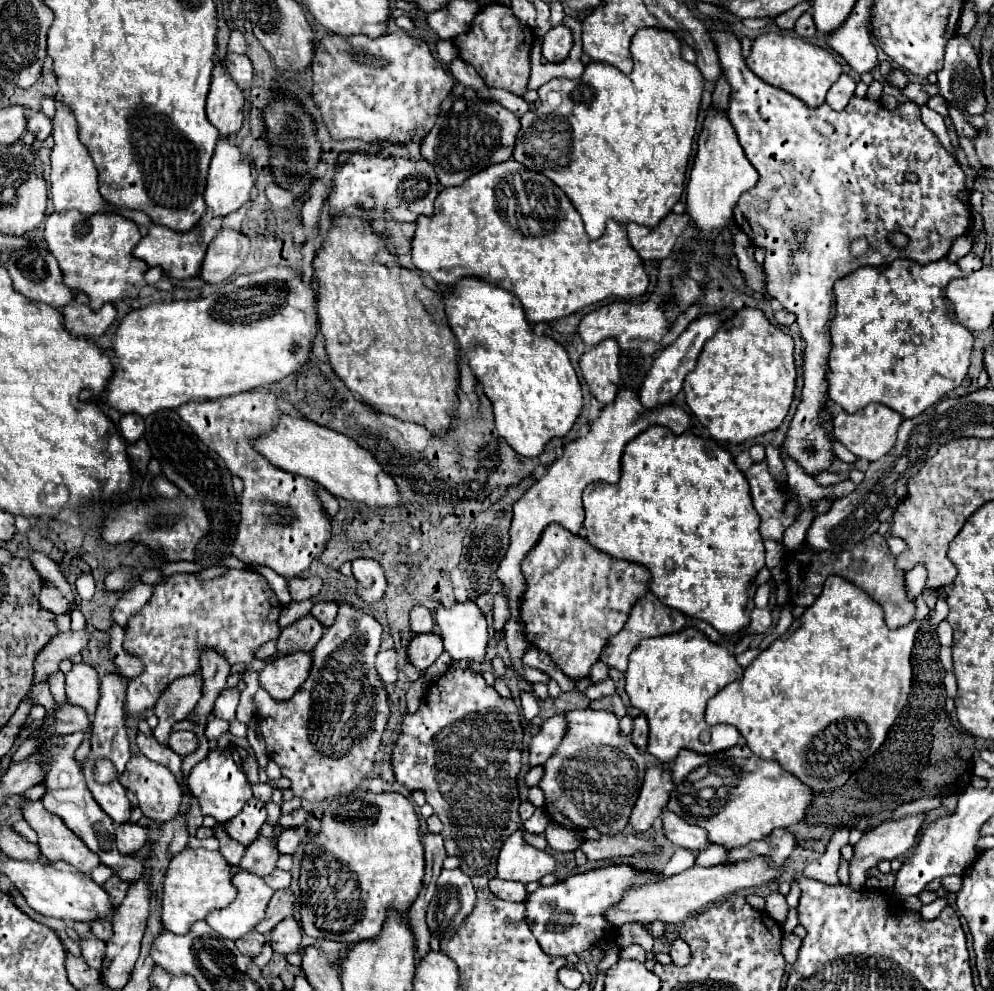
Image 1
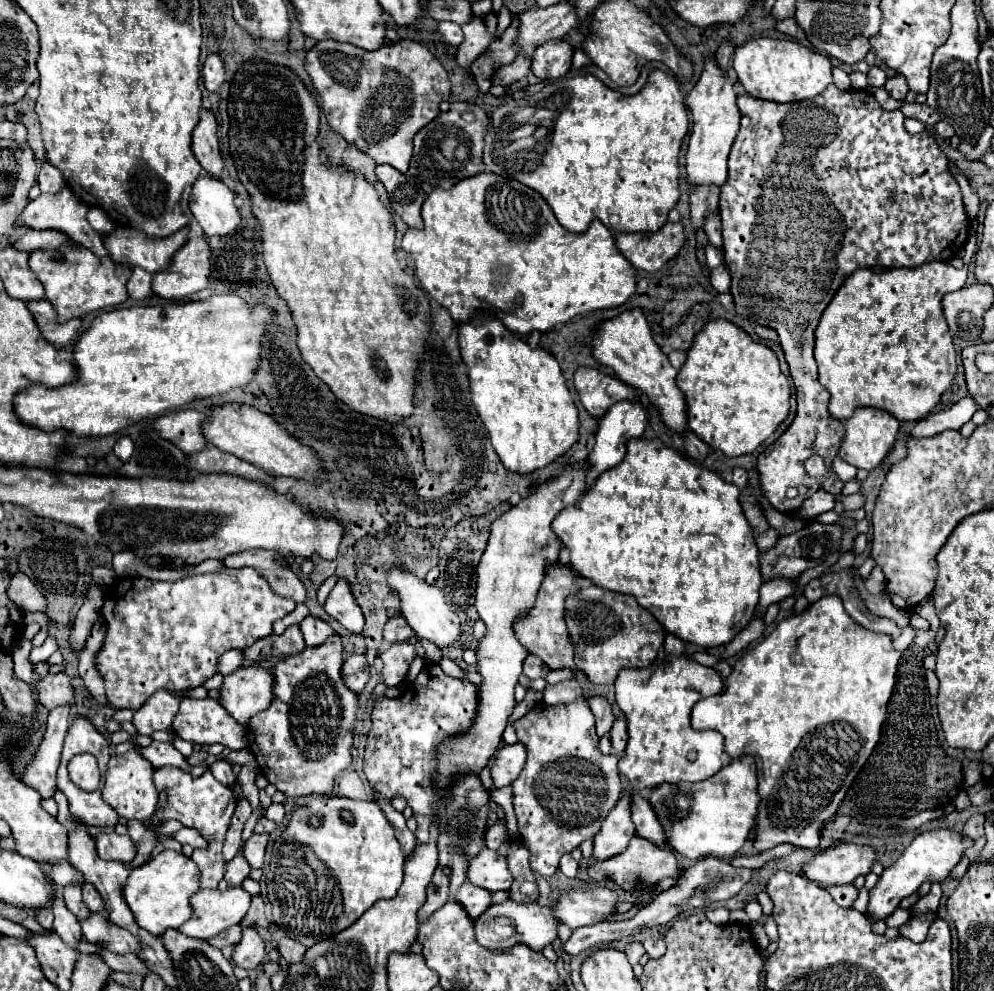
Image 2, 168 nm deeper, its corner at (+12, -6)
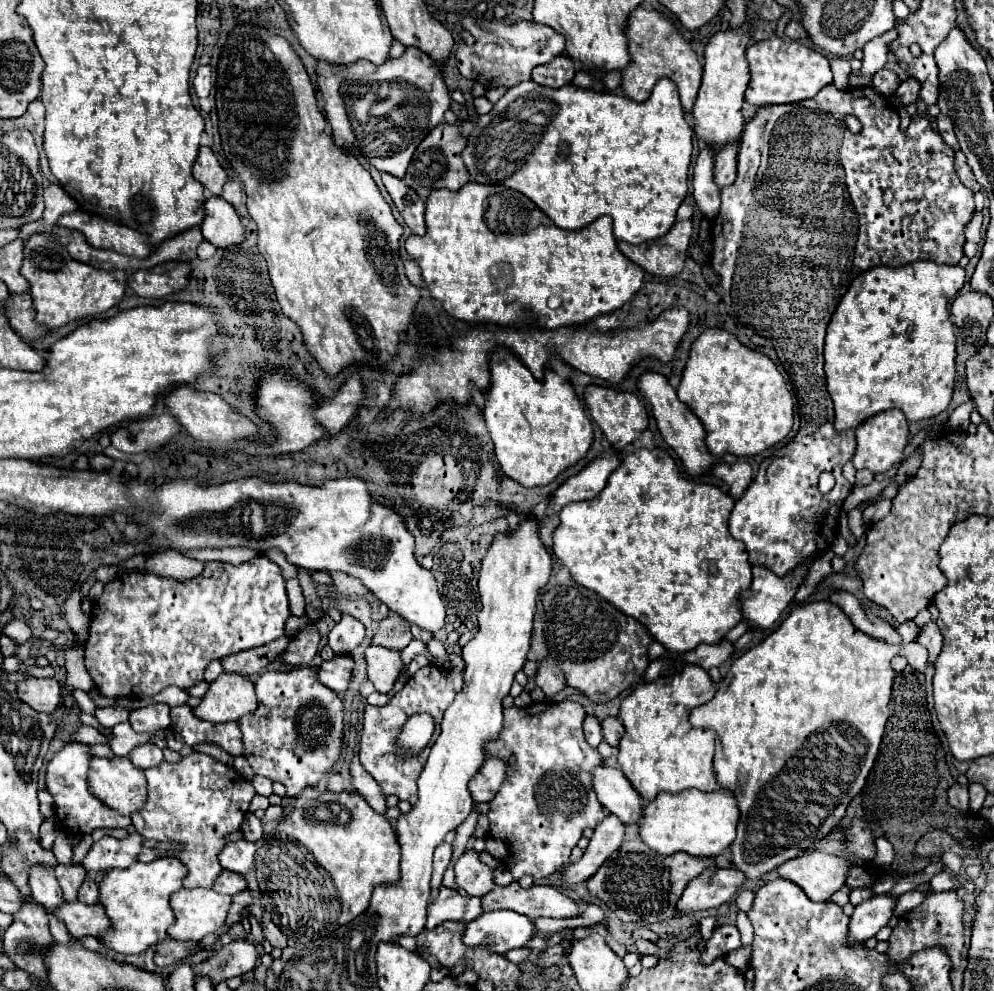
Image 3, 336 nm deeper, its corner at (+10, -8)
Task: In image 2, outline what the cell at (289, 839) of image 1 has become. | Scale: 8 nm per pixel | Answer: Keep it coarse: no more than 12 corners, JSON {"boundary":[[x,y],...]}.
{"boundary":[[253,834],[245,844],[251,868],[263,868],[269,834]]}

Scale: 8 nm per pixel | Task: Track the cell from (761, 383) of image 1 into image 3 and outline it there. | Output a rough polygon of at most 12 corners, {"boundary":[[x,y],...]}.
{"boundary":[[711,328],[677,396],[707,446],[755,456],[793,426],[771,358]]}

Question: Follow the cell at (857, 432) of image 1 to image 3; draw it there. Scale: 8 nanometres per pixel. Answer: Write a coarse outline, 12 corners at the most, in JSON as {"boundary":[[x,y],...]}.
{"boundary":[[901,410],[857,430],[853,466],[887,472],[903,460],[909,428]]}

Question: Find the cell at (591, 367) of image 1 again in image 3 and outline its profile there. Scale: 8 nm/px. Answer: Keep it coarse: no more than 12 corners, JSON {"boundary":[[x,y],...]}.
{"boundary":[[587,386],[585,402],[615,450],[649,428],[629,392]]}

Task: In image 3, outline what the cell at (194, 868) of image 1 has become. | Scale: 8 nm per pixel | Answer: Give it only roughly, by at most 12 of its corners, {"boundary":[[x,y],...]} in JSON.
{"boundary":[[177,858],[105,872],[99,904],[113,952],[167,938],[169,896],[183,888]]}

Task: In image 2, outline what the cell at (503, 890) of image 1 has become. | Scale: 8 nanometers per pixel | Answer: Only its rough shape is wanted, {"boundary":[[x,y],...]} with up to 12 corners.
{"boundary":[[465,882],[457,892],[471,918],[491,906],[489,890]]}

